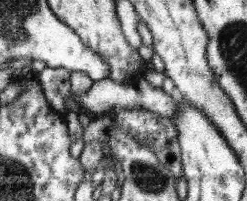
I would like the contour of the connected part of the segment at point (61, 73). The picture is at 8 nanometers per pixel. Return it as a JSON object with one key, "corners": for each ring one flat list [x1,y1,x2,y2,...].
{"corners":[[45,67,33,75,40,82,51,107,59,113,67,114,72,108,70,78,71,72,65,68]]}

